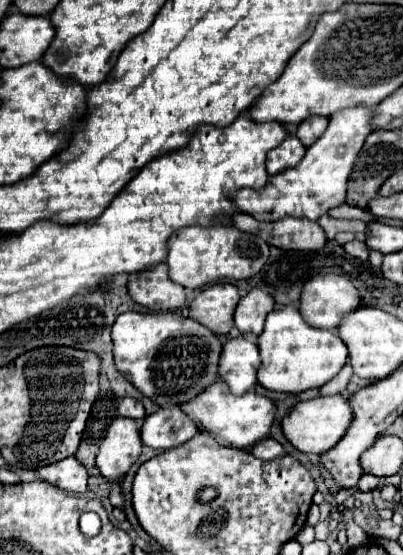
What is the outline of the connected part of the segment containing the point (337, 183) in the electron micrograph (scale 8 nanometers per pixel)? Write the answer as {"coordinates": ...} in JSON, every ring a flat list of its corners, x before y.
{"coordinates":[[355,106,343,112,337,112,329,118,329,126,323,136,307,148,307,154,295,168,283,170,283,174,269,176,265,188,251,190,241,188,239,192,231,194,235,208,243,214,253,216,255,220,281,220,285,216,299,216,317,220,319,216,327,214,329,208,343,204,347,192,347,180,357,160,357,154,371,132,371,114,373,108]]}

